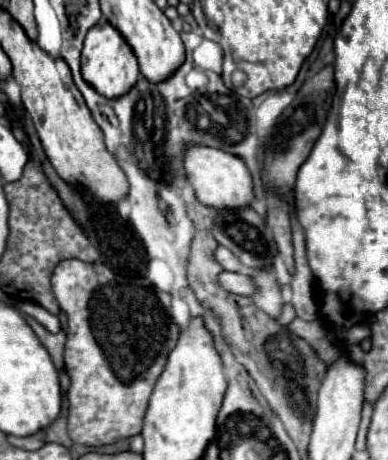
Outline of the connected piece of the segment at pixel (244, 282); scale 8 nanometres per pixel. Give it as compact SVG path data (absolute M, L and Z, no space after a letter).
M221 272L217 276L219 284L233 294L243 294L243 296L251 296L255 292L255 282L251 280L251 276L247 274L235 274L235 272Z

